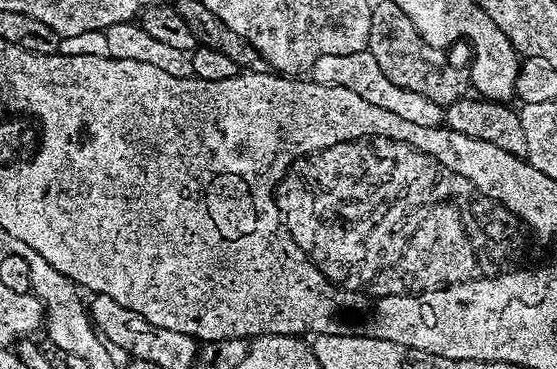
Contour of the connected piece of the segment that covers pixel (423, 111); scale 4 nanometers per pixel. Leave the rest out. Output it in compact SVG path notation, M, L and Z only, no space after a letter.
M366 49L350 55L323 57L316 65L316 78L322 83L328 83L330 87L351 89L355 93L362 95L363 98L371 100L375 105L393 111L407 121L415 121L417 125L423 125L424 127L442 126L442 104L434 103L432 99L427 98L423 93L415 93L411 89L407 89L402 83L398 83L396 78L390 77L387 71L387 76L385 76L380 61L371 52L372 50Z

